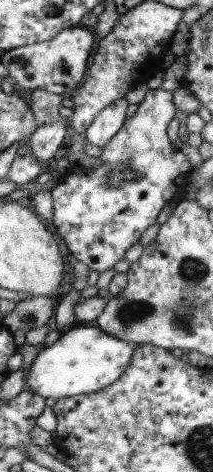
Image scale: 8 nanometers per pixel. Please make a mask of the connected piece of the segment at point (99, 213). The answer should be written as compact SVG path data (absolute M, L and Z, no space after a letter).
M161 87L146 93L144 100L138 105L136 113L126 119L120 131L102 146L99 159L102 164L97 168L73 165L69 172L61 177L50 190L53 198L52 224L71 252L74 260L84 262L96 272L104 272L114 268L120 260L125 259L126 251L139 242L142 233L152 226L164 208L184 186L182 180L190 178L192 166L186 156L170 146L167 128L174 119L176 106L172 91Z

